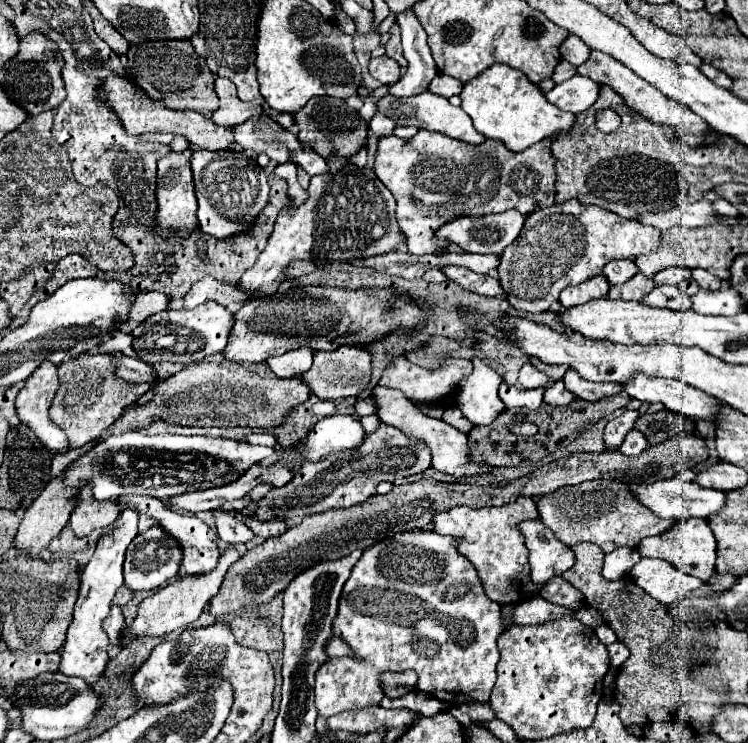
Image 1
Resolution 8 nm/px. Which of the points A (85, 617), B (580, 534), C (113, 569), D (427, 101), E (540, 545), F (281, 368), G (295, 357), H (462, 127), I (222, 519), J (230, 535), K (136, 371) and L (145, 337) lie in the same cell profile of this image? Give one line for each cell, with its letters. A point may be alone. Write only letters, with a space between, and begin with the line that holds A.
A C
B
D H
E
F G
I J
K
L

